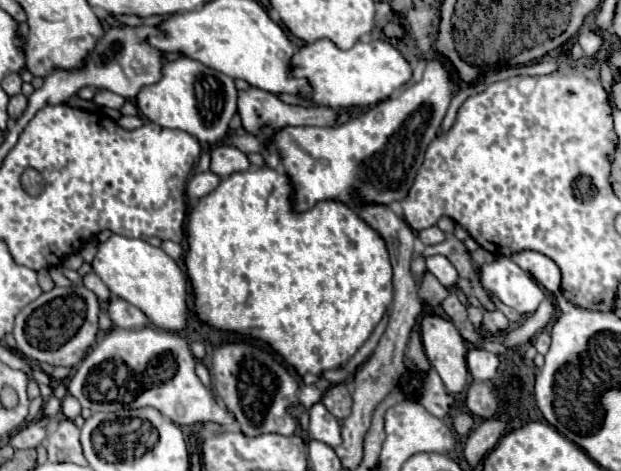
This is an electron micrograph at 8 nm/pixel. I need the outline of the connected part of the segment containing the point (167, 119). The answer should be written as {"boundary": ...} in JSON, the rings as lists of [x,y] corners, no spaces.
{"boundary":[[[179,57],[165,63],[159,83],[139,91],[137,107],[145,119],[157,125],[187,131],[199,141],[213,145],[227,135],[229,121],[237,113],[237,89],[229,75],[215,71],[195,59]]]}

